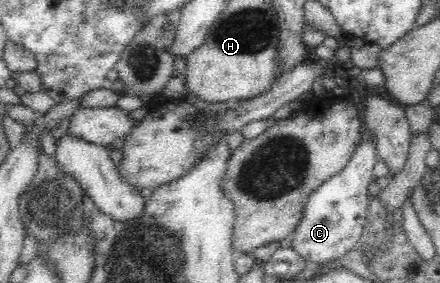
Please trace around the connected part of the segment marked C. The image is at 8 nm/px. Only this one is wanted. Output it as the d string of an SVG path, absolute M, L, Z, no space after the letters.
M371 135L353 152L348 164L338 174L328 178L306 201L302 218L290 235L292 249L304 260L314 264L328 263L356 249L366 222L370 182L377 161L376 145Z

